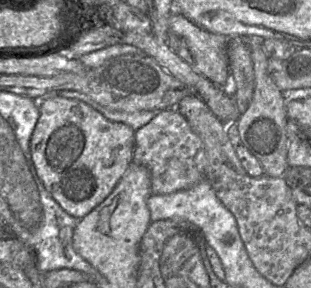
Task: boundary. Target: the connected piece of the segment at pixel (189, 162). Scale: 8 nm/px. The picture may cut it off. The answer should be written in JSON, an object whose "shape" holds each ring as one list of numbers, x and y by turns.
{"shape":[[176,108,158,111,150,122,136,130,132,162,148,169,152,194,164,195,187,190,205,178,203,142]]}

